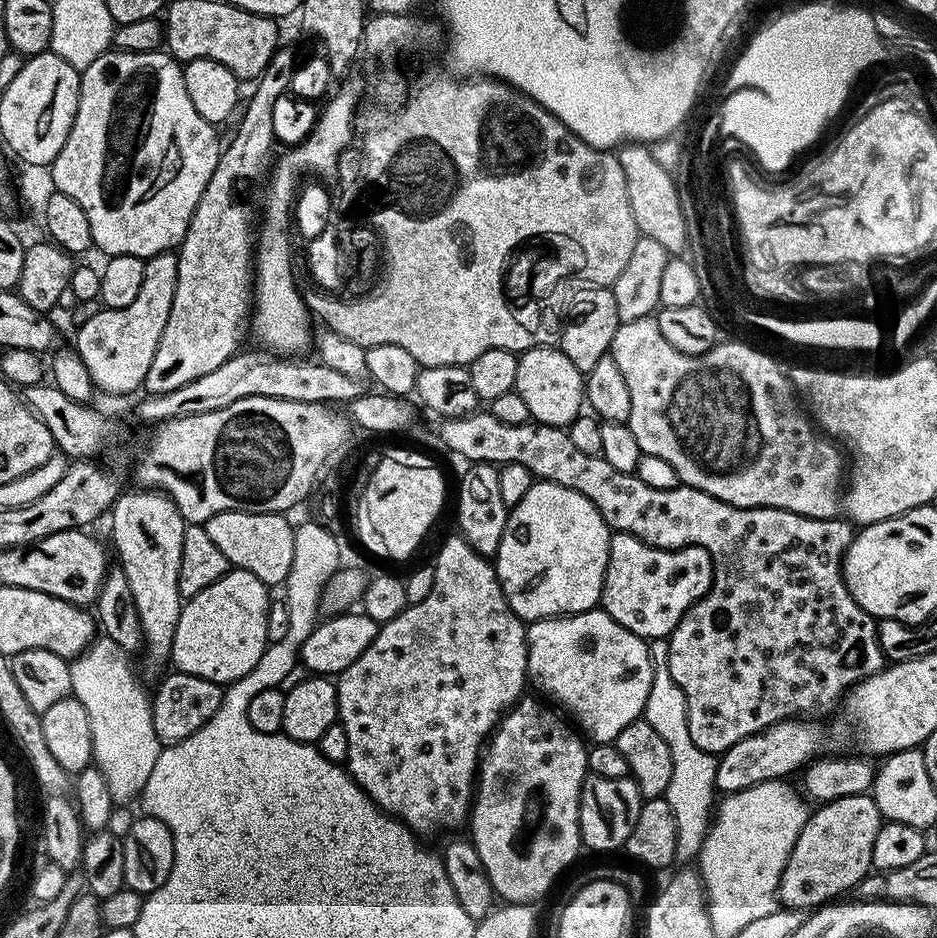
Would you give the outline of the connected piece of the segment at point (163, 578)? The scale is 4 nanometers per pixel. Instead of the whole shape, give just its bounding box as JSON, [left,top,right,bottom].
[110,490,186,664]

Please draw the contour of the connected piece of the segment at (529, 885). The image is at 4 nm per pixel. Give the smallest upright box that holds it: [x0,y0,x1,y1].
[470,698,589,904]

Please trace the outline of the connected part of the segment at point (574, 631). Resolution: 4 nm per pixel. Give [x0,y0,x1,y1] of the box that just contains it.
[526,610,652,744]

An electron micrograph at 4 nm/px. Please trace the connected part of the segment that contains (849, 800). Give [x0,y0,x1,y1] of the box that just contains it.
[778,795,882,909]

